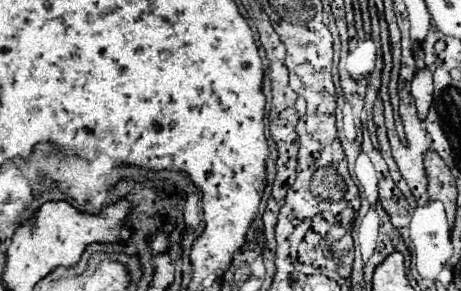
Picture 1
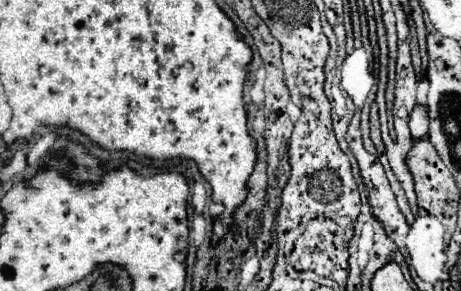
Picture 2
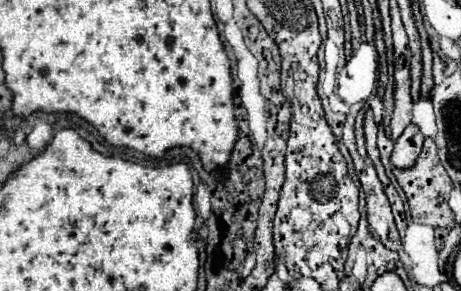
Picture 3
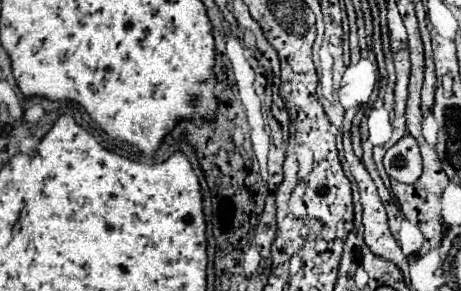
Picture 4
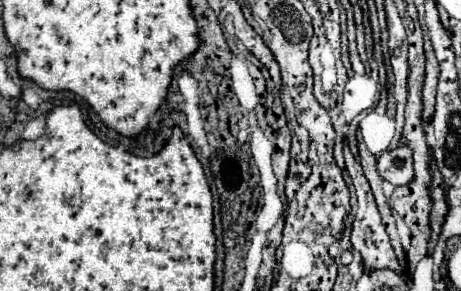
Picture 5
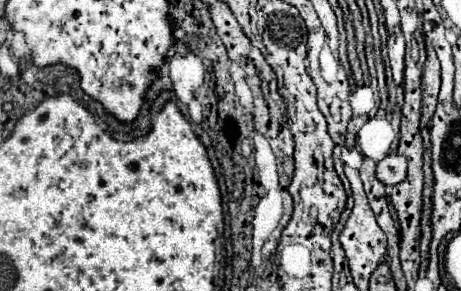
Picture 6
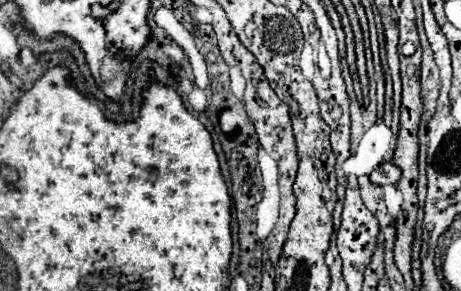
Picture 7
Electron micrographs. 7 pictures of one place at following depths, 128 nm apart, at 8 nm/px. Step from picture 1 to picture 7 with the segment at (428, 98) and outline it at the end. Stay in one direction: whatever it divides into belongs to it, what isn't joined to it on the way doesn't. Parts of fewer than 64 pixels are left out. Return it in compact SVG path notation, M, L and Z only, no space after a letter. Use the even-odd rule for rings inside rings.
M384 162L380 164L372 174L370 174L370 180L372 184L376 186L386 186L386 184L396 184L400 180L400 170L390 164L390 162Z

